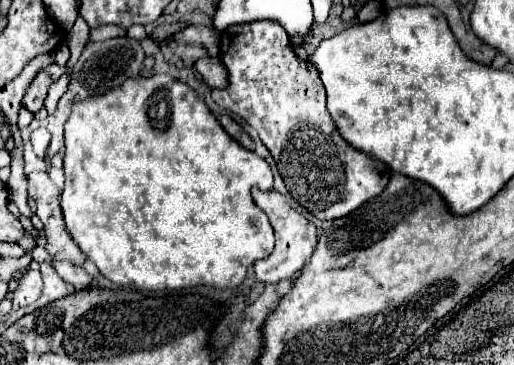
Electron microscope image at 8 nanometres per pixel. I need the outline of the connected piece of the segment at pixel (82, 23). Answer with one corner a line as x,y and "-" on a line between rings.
78,16
76,18
76,22
74,22
74,26
72,26
72,30
66,34
66,40
68,40
70,52
72,52
70,62
68,62
68,68
72,68
72,66
74,66
76,58
80,58
82,48
84,48
84,46
86,46
86,42
88,42
88,30
90,30
90,28
88,28
86,20
84,20
82,16

